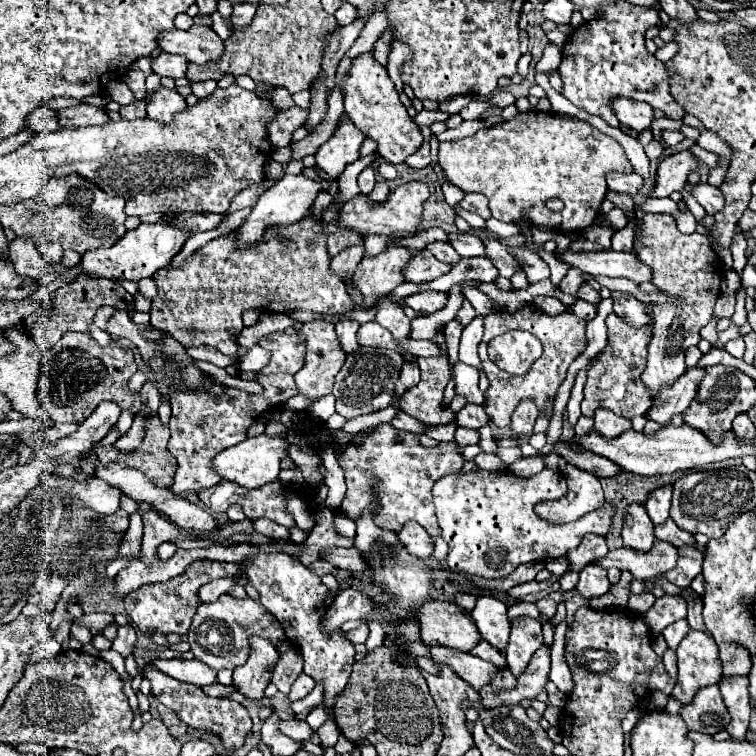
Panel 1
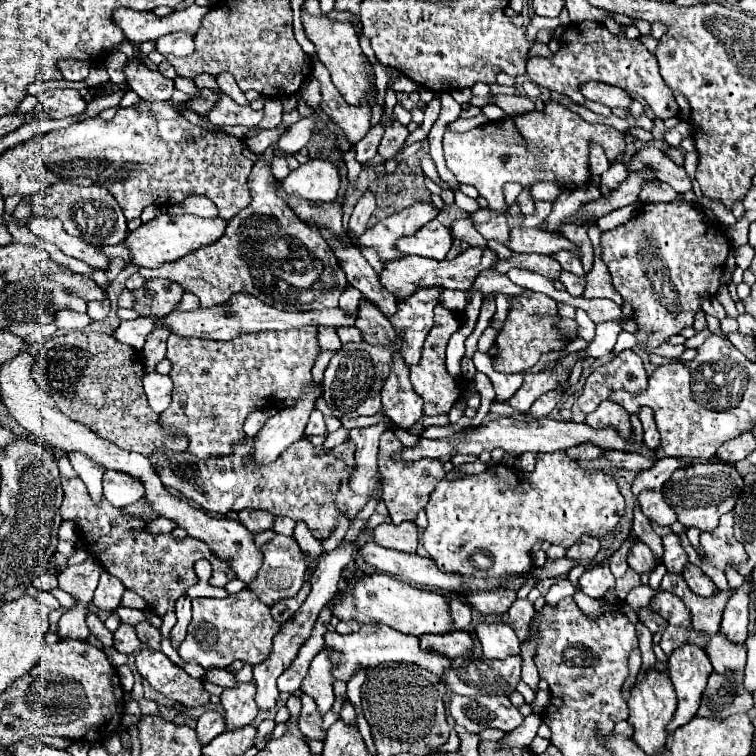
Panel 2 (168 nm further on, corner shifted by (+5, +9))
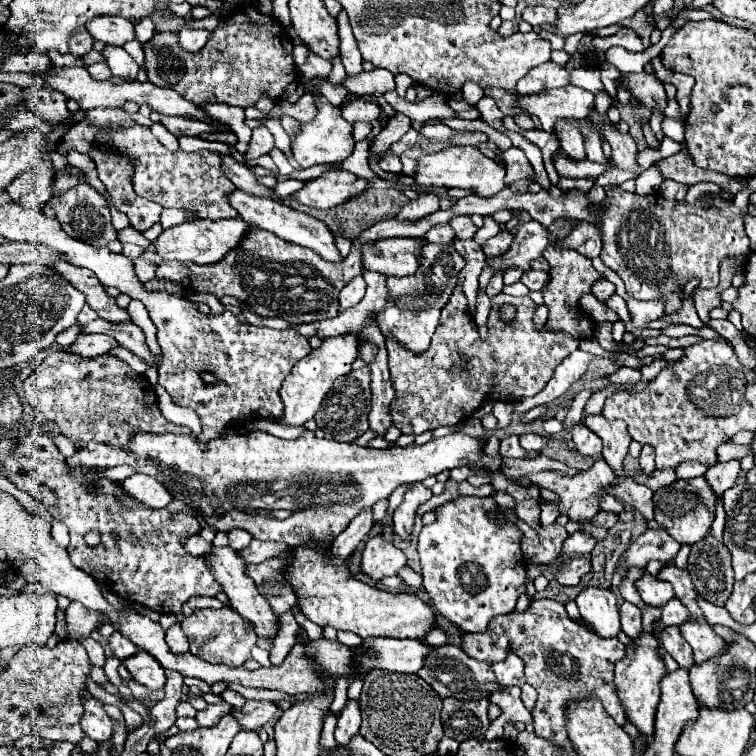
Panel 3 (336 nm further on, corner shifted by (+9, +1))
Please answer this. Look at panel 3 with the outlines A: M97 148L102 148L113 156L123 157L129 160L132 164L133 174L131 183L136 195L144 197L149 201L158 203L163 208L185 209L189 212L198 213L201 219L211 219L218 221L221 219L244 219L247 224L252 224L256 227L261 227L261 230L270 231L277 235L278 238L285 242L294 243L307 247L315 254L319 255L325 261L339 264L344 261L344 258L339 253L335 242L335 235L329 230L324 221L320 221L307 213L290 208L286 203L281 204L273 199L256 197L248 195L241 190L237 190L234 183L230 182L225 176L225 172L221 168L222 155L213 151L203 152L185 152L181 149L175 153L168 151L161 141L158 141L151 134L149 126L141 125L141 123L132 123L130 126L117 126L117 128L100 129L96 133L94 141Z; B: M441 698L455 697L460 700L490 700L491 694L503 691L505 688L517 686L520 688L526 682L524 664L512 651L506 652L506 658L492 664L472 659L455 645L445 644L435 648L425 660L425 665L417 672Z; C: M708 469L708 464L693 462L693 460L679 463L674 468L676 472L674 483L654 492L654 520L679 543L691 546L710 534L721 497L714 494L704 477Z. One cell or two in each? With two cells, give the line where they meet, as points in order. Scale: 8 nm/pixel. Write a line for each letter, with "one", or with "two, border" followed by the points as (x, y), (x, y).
A: two, border (236, 190), (228, 197), (228, 202), (240, 217)
B: two, border (490, 664), (493, 676), (501, 685), (506, 687)
C: two, border (703, 476), (689, 479), (676, 480)

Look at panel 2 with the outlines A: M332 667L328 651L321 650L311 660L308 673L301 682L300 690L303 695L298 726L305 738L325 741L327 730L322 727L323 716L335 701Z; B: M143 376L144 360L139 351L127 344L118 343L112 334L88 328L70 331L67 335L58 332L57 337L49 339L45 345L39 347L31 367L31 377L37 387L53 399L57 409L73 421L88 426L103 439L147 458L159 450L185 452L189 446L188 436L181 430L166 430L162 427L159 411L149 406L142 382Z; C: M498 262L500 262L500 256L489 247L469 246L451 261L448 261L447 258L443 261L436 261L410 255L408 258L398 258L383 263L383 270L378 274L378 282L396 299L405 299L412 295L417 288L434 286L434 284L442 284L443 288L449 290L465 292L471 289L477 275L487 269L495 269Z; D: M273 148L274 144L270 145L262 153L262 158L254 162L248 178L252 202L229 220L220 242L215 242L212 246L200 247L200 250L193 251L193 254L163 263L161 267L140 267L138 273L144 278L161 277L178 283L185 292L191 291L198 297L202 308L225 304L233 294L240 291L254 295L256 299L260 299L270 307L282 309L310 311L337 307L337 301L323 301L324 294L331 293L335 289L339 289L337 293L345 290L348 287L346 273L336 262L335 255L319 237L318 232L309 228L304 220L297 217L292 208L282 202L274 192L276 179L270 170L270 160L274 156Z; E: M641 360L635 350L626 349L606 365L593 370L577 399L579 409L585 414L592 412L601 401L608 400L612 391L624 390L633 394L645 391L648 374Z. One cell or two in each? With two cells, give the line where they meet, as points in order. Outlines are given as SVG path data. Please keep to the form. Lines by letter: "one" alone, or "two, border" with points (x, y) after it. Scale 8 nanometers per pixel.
A: two, border (303, 694), (308, 694), (316, 702), (316, 708), (323, 714)
B: one
C: one
D: one
E: one

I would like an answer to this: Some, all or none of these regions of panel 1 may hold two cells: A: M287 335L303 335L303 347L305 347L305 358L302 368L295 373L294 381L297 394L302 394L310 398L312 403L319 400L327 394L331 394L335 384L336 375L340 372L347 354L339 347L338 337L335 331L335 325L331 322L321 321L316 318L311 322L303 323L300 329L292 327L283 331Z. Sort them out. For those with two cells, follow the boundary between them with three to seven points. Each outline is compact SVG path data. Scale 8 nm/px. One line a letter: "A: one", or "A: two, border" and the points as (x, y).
A: one

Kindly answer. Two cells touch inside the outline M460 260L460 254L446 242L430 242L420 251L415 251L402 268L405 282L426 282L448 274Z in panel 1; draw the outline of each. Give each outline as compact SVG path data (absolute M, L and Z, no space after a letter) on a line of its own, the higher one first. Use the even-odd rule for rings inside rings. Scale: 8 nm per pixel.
M447 241L430 242L425 248L430 251L437 260L441 260L442 262L455 265L458 263L458 260L460 260L460 254L458 254L458 252L454 250L454 247Z
M426 248L415 251L402 268L405 282L426 282L448 274L453 264L437 260Z

